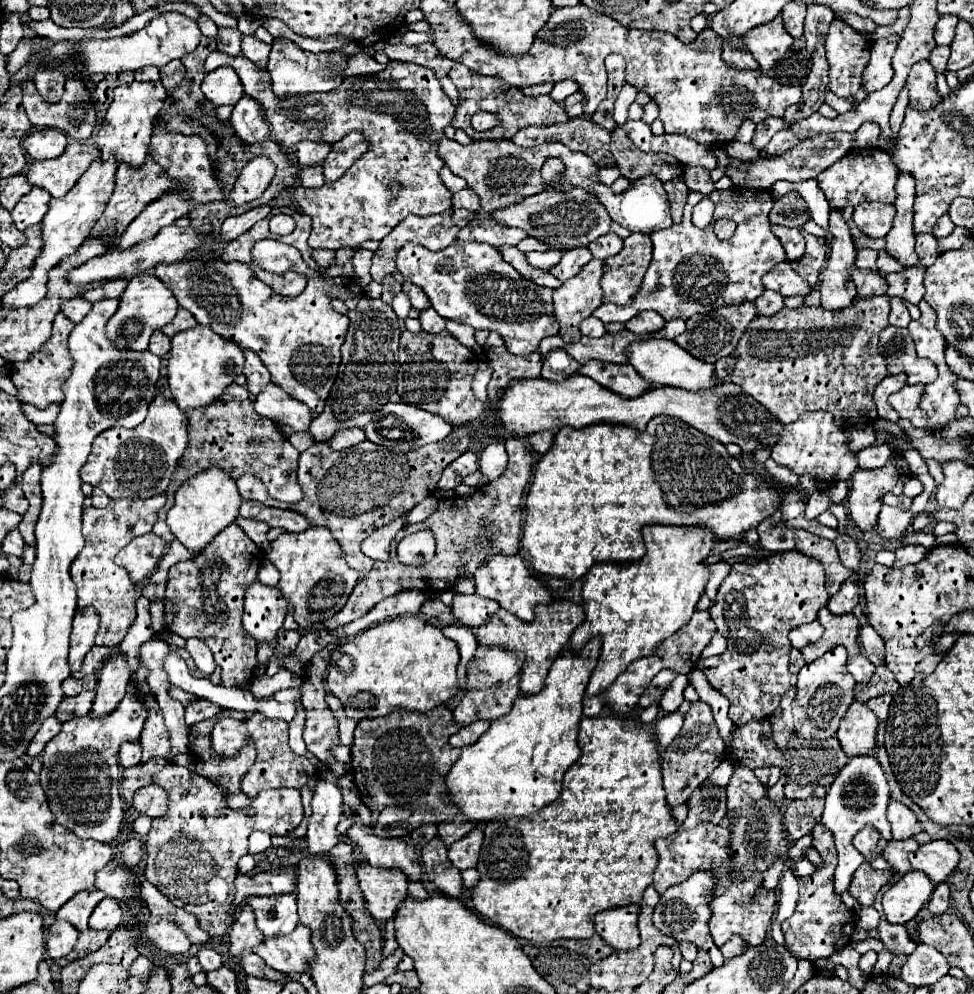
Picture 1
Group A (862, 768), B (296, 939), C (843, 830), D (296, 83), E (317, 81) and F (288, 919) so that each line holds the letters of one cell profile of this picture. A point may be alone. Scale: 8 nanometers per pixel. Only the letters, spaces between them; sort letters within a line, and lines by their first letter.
A C
B
D E
F

